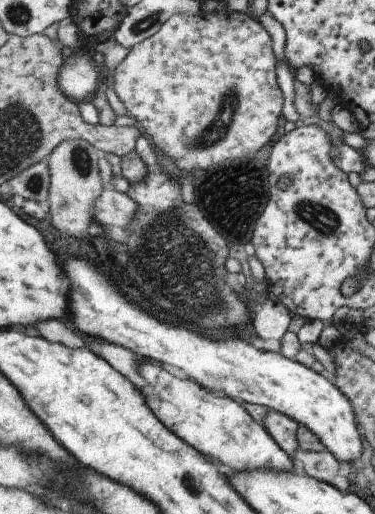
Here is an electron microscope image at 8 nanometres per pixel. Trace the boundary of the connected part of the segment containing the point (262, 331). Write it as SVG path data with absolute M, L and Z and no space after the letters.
M266 300L251 319L252 329L260 339L277 339L287 332L291 313L281 304Z

